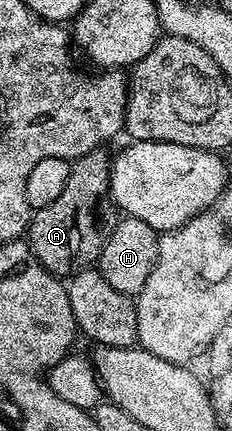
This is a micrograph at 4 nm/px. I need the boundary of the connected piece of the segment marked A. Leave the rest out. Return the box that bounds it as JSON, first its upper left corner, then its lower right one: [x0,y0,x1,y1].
[27,150,115,278]

